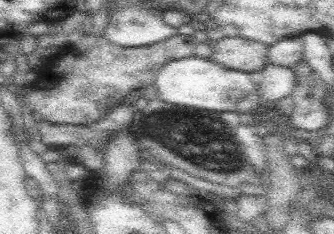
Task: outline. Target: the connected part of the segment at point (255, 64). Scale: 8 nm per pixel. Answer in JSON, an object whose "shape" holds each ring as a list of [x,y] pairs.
{"shape":[[[224,37],[213,43],[211,60],[230,68],[258,74],[267,66],[267,51],[270,46],[242,37]]]}

